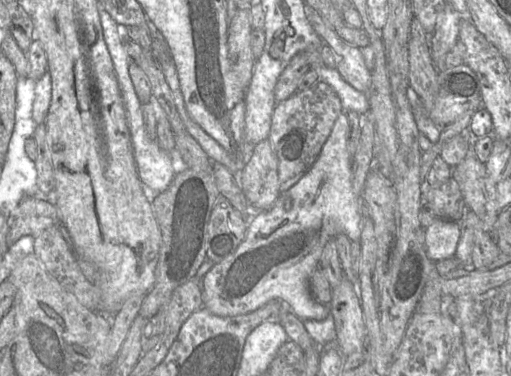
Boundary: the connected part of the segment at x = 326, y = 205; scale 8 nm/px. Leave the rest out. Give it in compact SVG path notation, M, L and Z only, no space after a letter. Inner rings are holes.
M342 110L322 150L302 178L280 193L267 210L250 219L246 235L236 251L214 266L201 280L203 307L218 316L252 312L271 301L288 303L301 320L325 320L329 306L316 301L309 290L309 279L319 265L326 243L339 234L360 241L363 207L352 185L348 150L349 121Z

